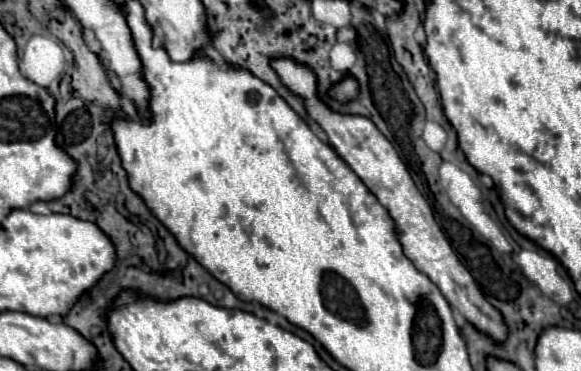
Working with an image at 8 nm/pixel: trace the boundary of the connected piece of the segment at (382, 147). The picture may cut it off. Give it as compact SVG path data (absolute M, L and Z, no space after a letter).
M274 57L270 59L270 65L276 71L282 85L286 85L286 89L290 89L290 93L294 93L296 97L302 97L308 117L314 119L324 129L328 143L334 147L334 151L350 165L350 169L362 179L366 189L388 211L390 219L394 221L394 229L398 233L398 241L402 243L406 257L438 285L446 301L452 307L456 307L464 315L464 319L468 319L476 329L486 331L490 337L502 341L506 337L506 325L502 321L502 315L484 299L472 275L452 251L448 239L444 237L444 233L440 231L434 219L432 207L416 189L406 165L398 157L392 143L376 129L376 125L368 117L352 115L352 113L336 113L324 101L320 101L318 77L314 69L310 69L308 65L296 63L292 57Z

